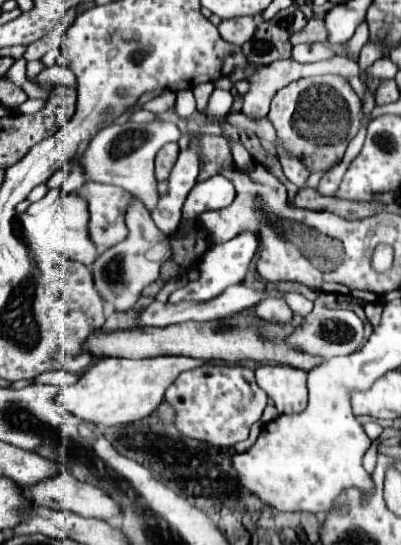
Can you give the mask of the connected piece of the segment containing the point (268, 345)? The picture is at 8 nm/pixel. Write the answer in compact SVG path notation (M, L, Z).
M241 312L239 316L211 320L211 322L183 322L165 328L133 328L133 330L115 330L115 332L93 332L85 340L85 348L95 358L153 358L153 356L193 356L205 360L225 360L229 364L241 360L255 360L255 362L273 362L273 364L287 364L309 372L311 368L321 364L321 358L309 356L305 352L297 352L285 344L285 338L301 324L301 316L293 318L293 324L269 324L255 316L253 312Z

